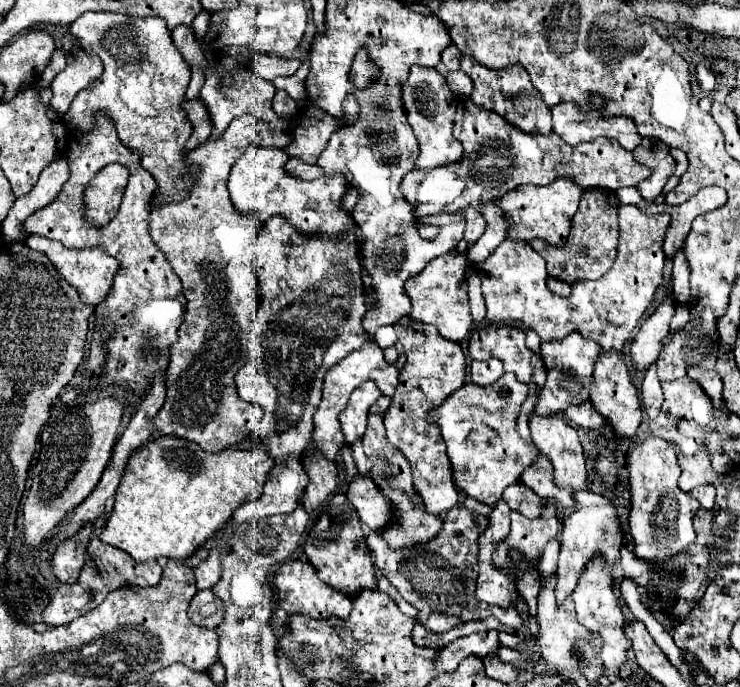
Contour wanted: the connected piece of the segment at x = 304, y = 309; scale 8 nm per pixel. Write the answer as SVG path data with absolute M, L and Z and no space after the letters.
M268 219L264 229L260 229L258 239L254 241L254 271L260 279L262 301L256 311L256 323L260 325L260 347L250 353L248 363L236 373L236 387L238 395L244 401L256 403L262 409L262 421L254 433L268 449L276 461L276 467L270 471L268 481L264 485L264 493L260 499L252 503L244 503L240 509L234 511L230 525L224 529L222 539L214 549L208 551L208 557L200 561L192 571L196 575L196 587L212 589L220 581L220 553L226 543L236 535L238 525L248 523L254 517L272 517L292 513L298 507L304 489L308 487L308 475L300 463L302 449L310 447L312 443L312 415L322 399L322 381L326 371L344 359L354 349L360 349L368 341L368 333L362 327L362 319L368 311L366 295L362 291L362 271L358 255L352 247L352 239L344 239L340 247L332 247L332 243L320 243L320 239L300 239L284 219Z

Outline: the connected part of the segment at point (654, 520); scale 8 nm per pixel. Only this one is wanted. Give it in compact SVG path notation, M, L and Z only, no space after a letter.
M658 437L642 439L636 445L636 449L630 453L628 471L632 483L628 519L630 519L630 535L634 541L636 557L650 563L660 563L676 555L688 553L690 547L696 543L696 531L692 521L700 505L696 499L680 491L678 487L680 465L676 459L674 445Z

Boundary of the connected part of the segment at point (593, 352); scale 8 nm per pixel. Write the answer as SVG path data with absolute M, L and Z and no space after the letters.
M570 333L568 337L560 341L548 341L542 343L542 359L544 363L560 363L560 369L550 365L548 379L540 391L538 403L534 407L536 415L560 415L570 405L580 405L586 399L590 399L590 387L592 387L592 373L596 359L600 357L602 347L590 339L584 339L580 333Z

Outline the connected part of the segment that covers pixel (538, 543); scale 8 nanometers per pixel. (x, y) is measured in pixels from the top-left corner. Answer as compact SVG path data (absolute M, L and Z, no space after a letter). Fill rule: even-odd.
M546 499L546 507L542 511L542 519L530 521L520 513L512 513L512 531L510 535L500 541L500 545L494 547L492 563L496 567L506 567L506 575L514 575L516 581L522 579L524 573L538 567L538 561L544 553L546 541L558 531L558 519L556 519L556 505L552 499ZM510 551L522 551L524 561L520 565L514 565Z

